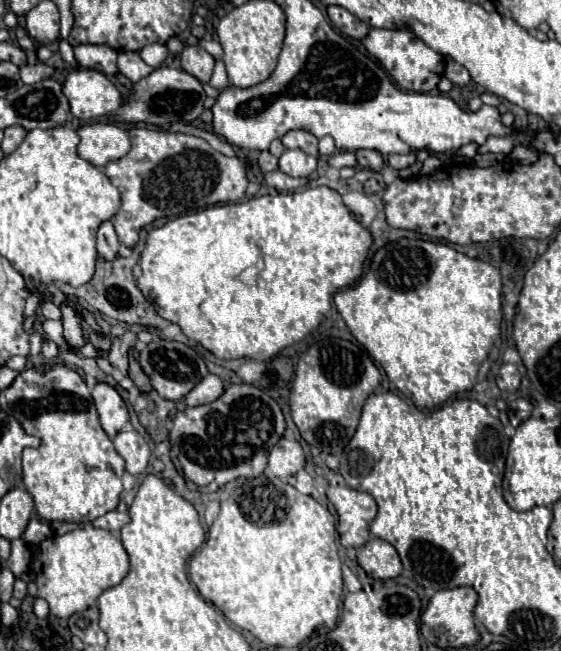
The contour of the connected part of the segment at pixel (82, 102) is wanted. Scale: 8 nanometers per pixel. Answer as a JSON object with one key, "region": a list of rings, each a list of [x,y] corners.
{"region":[[[76,69],[64,81],[64,95],[70,101],[72,115],[80,121],[106,117],[118,111],[124,97],[108,75],[94,69]]]}

